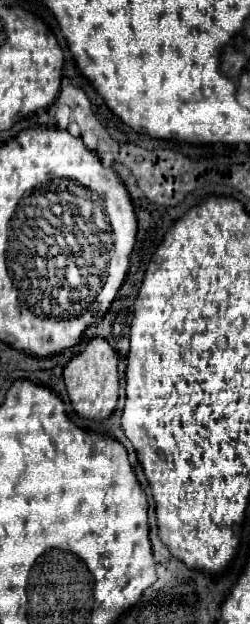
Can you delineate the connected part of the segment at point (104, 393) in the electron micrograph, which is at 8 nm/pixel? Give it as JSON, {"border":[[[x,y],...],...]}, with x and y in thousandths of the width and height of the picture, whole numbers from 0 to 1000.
{"border":[[[356,542],[340,551],[340,561],[316,564],[276,577],[276,583],[252,590],[252,609],[268,619],[276,641],[292,647],[292,657],[364,673],[404,673],[444,667],[444,660],[468,651],[468,625],[476,625],[476,596],[468,596],[476,571],[468,564],[420,548],[420,542]]]}

